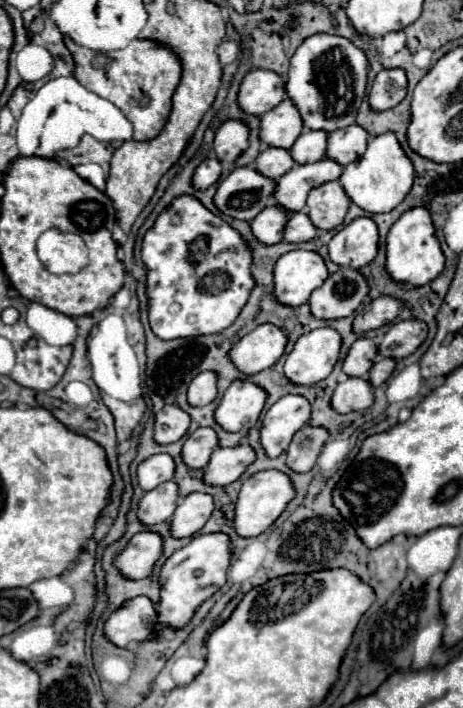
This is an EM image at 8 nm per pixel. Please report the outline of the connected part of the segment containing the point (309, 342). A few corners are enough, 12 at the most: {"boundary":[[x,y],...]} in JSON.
{"boundary":[[333,328],[303,334],[285,360],[297,386],[327,378],[339,358]]}

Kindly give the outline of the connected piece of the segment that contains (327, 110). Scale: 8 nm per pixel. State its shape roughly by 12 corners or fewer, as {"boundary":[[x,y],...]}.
{"boundary":[[309,36],[285,92],[303,126],[355,124],[367,56],[349,40]]}

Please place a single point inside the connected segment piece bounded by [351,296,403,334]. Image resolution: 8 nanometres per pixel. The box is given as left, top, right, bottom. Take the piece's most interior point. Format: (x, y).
(384, 310)

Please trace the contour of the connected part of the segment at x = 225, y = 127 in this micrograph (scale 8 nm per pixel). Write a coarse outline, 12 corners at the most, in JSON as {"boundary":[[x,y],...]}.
{"boundary":[[243,122],[219,126],[213,150],[219,162],[233,164],[249,146]]}

